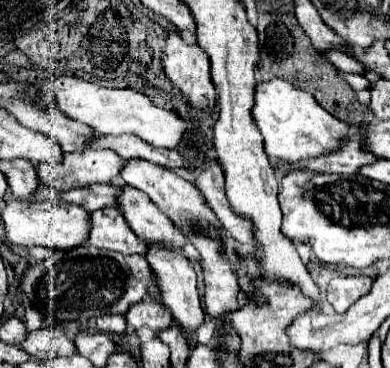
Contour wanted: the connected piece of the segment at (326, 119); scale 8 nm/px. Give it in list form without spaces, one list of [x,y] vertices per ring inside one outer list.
[[[281,78],[257,82],[251,116],[263,134],[263,148],[271,160],[281,158],[287,162],[297,162],[297,158],[329,154],[329,150],[337,150],[337,146],[343,144],[341,136],[347,136],[349,132],[349,126],[321,108],[309,92],[295,88],[291,82]]]

